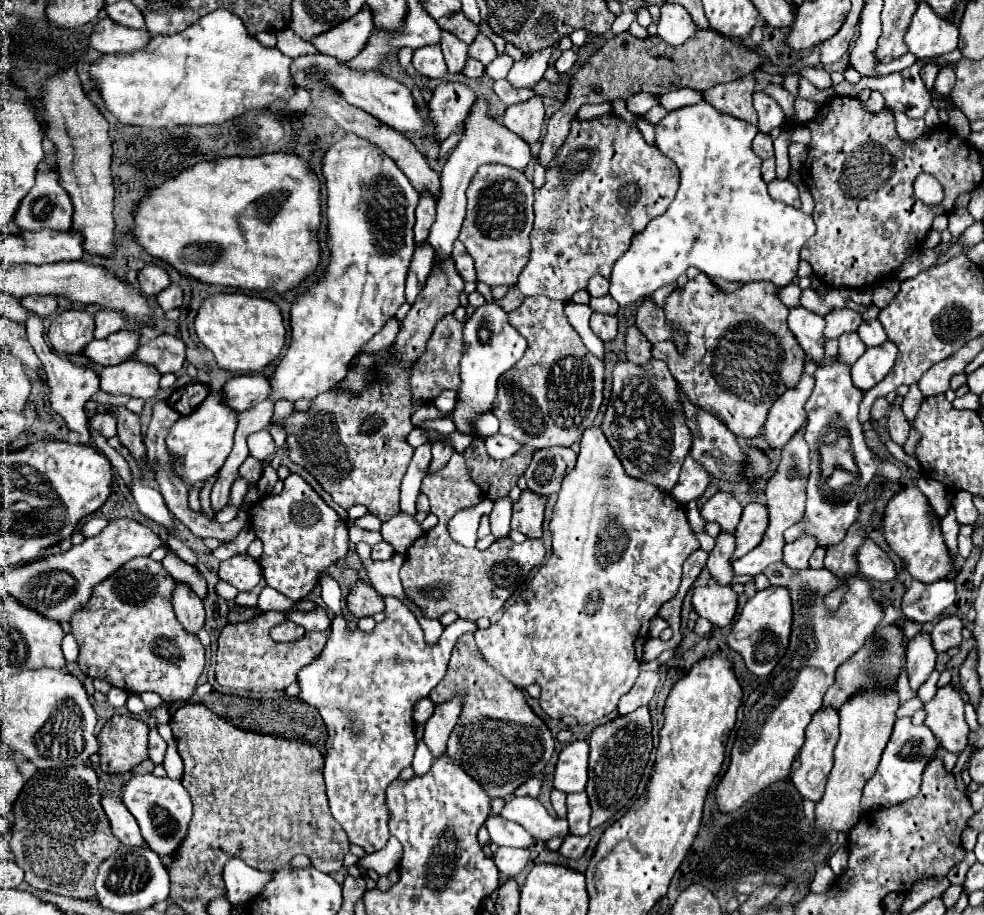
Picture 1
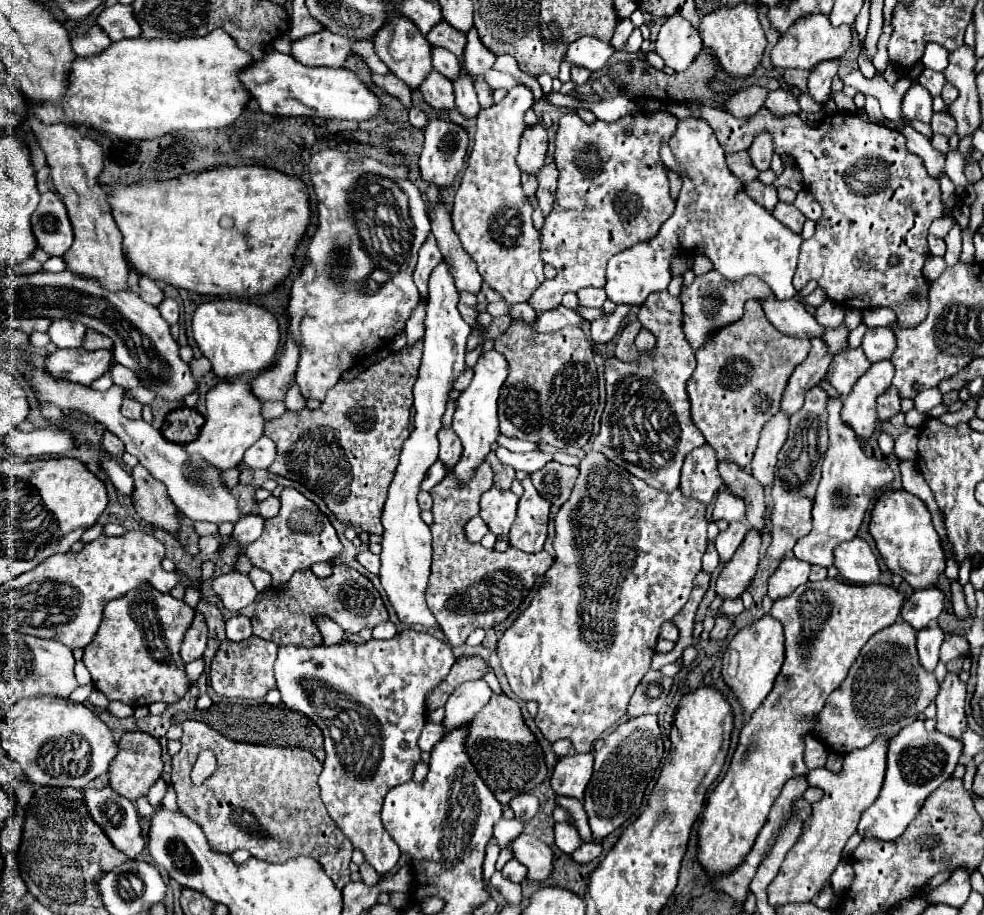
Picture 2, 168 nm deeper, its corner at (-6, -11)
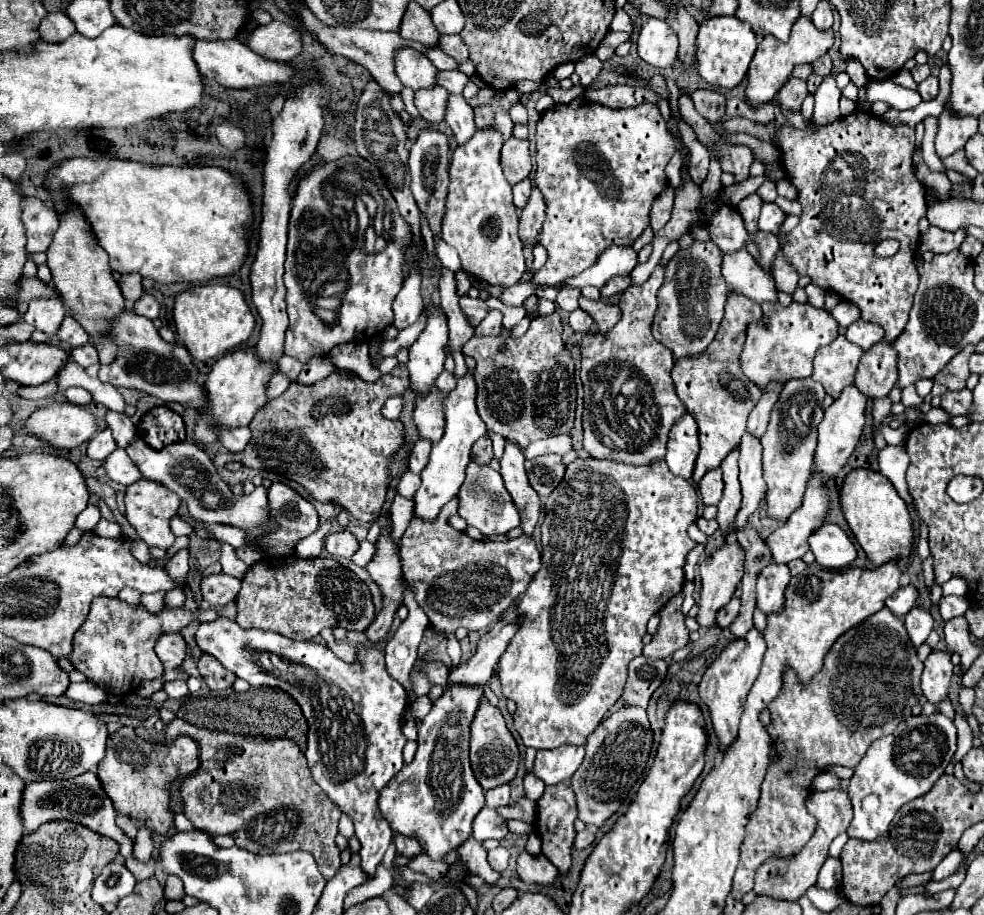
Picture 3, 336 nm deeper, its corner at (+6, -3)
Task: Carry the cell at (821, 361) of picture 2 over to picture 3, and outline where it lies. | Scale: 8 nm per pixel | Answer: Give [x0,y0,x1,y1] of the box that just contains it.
[746,383,782,439]

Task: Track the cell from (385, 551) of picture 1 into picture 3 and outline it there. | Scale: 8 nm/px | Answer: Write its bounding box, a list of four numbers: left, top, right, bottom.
[324,529,358,559]

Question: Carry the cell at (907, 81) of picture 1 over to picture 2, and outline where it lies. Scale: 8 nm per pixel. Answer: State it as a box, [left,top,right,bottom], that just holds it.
[902,81,932,123]

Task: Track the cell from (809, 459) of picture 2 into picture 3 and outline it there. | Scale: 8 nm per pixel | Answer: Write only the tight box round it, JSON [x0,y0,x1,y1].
[762,379,824,521]

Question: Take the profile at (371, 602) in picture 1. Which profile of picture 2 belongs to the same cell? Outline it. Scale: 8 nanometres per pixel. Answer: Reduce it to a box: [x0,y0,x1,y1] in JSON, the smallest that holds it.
[252,565,388,647]

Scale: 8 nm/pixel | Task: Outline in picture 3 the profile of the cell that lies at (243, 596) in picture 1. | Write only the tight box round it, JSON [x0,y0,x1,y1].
[194,617,408,875]

